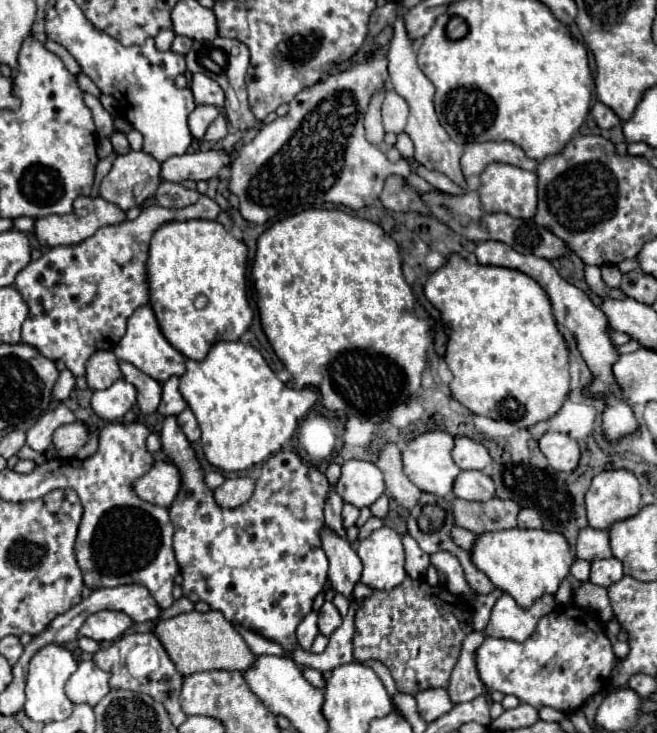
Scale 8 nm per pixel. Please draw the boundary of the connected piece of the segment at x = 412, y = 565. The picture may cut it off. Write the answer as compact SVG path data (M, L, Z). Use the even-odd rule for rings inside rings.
M410 534L402 536L402 544L404 544L404 552L406 552L406 564L404 564L406 574L414 580L422 580L426 574L426 568L430 566L428 554L420 550L418 542Z

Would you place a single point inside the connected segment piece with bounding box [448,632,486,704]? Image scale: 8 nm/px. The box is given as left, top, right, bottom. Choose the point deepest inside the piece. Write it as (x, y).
(465, 685)

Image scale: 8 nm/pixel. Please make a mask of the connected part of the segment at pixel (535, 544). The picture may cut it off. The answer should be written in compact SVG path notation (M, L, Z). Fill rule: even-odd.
M522 528L478 534L470 550L470 558L498 590L508 592L522 608L532 606L532 602L544 594L556 594L574 562L568 542L558 532Z

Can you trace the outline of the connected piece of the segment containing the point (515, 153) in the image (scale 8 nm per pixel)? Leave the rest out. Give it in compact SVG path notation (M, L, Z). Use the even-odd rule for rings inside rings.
M470 142L464 146L464 154L460 158L462 174L478 176L492 162L512 164L524 170L536 170L538 162L530 160L516 144L512 142Z

